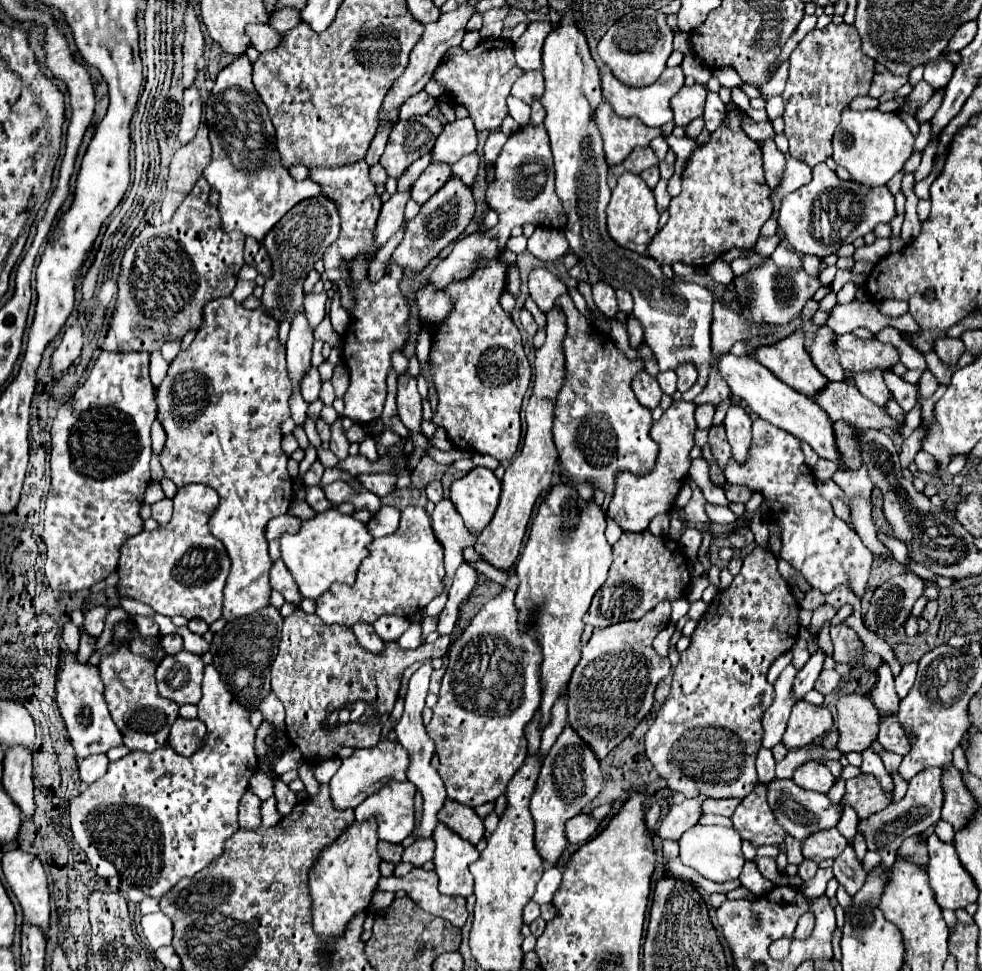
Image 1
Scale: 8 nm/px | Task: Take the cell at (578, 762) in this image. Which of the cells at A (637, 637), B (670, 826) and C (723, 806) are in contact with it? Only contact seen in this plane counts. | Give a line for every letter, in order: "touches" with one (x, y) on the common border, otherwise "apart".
A: touches (584, 741)
B: apart
C: apart

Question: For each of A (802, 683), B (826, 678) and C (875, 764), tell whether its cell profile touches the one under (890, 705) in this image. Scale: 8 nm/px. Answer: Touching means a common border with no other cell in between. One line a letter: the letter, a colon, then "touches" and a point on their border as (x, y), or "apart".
A: apart
B: apart
C: apart

